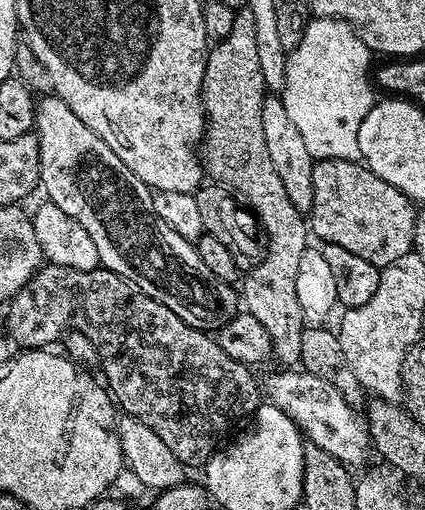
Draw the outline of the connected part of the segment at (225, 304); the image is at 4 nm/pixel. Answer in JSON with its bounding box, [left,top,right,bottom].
[33,96,240,332]

